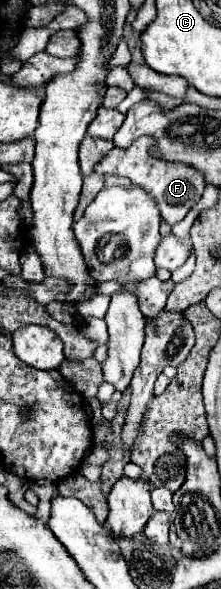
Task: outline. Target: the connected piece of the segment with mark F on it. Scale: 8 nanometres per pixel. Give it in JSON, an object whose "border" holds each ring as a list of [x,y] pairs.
{"border":[[[136,139],[132,143],[130,149],[126,151],[118,151],[116,147],[94,167],[94,173],[84,177],[84,185],[82,185],[82,193],[80,193],[80,201],[78,201],[78,207],[74,211],[74,221],[78,221],[84,213],[84,207],[104,189],[104,177],[108,173],[112,175],[120,175],[120,177],[128,177],[134,185],[142,187],[150,197],[154,197],[162,217],[166,219],[166,223],[174,225],[178,221],[182,221],[186,217],[186,213],[190,211],[190,207],[200,199],[202,191],[204,191],[204,179],[202,179],[202,173],[196,173],[192,167],[186,167],[184,163],[166,163],[162,159],[152,159],[148,155],[148,149],[150,149],[150,143],[154,143],[154,139]]]}

